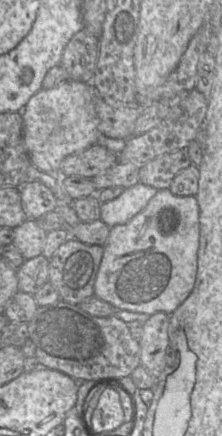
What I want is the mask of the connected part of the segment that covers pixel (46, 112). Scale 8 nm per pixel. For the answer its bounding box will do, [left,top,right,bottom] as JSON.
[22,80,101,174]

